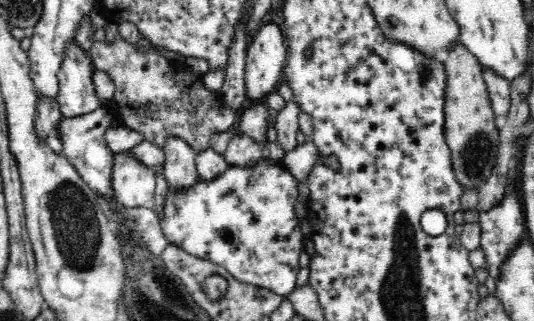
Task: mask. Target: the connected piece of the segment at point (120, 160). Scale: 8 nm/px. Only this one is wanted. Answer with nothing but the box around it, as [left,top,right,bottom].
[112,153,156,209]

